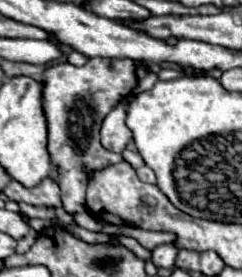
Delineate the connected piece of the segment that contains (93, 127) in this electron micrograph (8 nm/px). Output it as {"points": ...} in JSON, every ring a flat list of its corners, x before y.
{"points":[[93,57,83,67,75,67,71,63,57,63,45,71,43,85,43,109,47,115,47,149,51,155,51,165,59,173,59,187,65,211,79,213,81,205,85,205,85,191,91,179,89,173,123,161,119,153,107,151,99,143,99,129,103,117,135,89,135,63,131,59,103,57]]}

